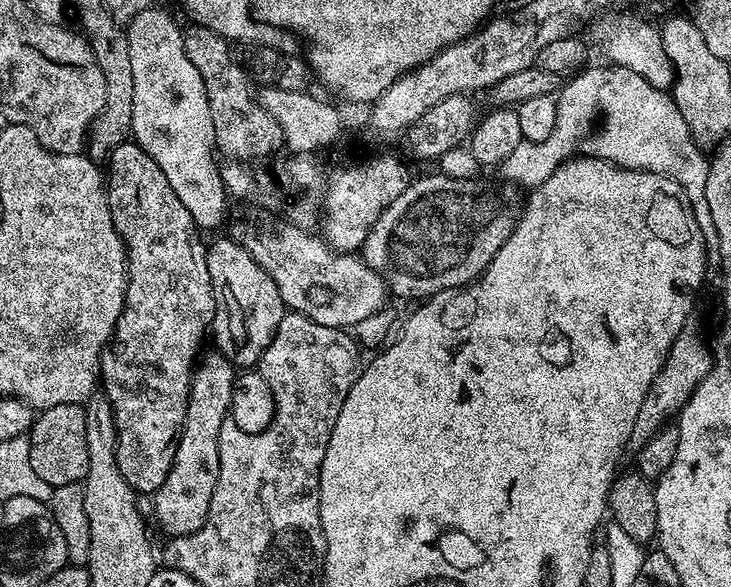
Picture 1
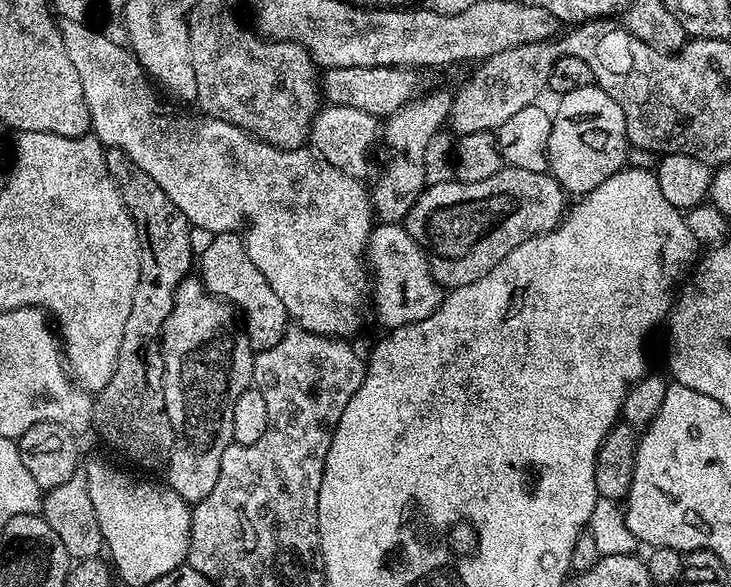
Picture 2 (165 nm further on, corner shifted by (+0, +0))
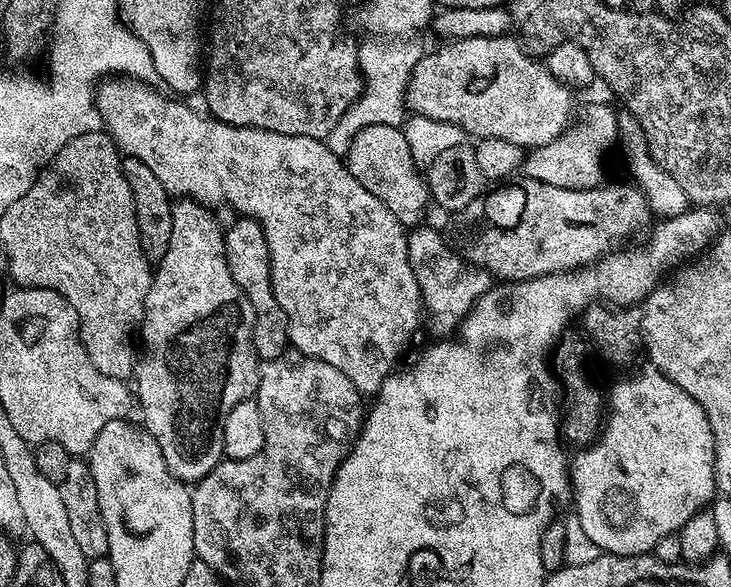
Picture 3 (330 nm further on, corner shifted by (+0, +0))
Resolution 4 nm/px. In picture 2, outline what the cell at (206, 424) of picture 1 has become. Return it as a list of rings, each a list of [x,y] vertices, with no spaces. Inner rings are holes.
[[[196,274],[185,276],[174,294],[172,313],[160,331],[160,353],[164,363],[166,414],[173,430],[172,449],[166,461],[166,484],[189,505],[195,506],[199,500],[206,498],[206,494],[210,494],[210,490],[214,490],[214,482],[218,482],[218,470],[222,466],[222,454],[226,454],[234,442],[234,402],[238,402],[238,394],[242,394],[242,390],[253,387],[254,353],[236,309],[226,301],[219,300]]]

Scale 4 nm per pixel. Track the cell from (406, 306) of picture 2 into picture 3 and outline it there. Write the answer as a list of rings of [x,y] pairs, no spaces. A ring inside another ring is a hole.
[[[416,226],[408,232],[408,257],[418,282],[420,299],[426,320],[432,323],[433,337],[448,338],[459,329],[468,311],[476,305],[476,299],[490,287],[490,277],[482,268],[475,268],[460,257],[432,228]]]

